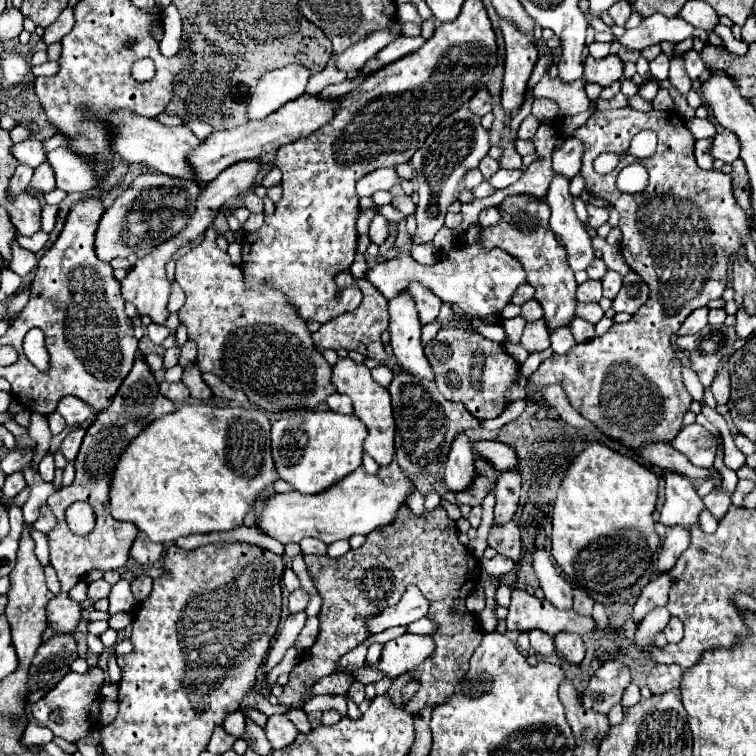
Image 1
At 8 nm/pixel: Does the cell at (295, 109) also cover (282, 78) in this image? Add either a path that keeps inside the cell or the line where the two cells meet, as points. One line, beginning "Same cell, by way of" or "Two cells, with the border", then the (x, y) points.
Two cells, with the border (247, 121), (266, 119), (266, 116), (273, 115), (286, 102), (290, 102), (290, 100), (296, 99), (305, 93)

